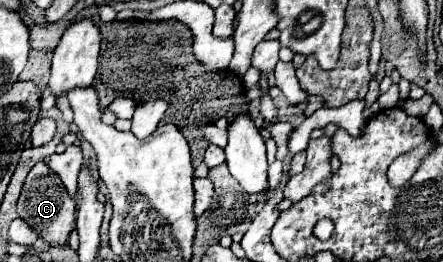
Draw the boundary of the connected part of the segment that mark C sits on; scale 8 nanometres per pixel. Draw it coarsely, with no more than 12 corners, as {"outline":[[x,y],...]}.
{"outline":[[44,162],[34,164],[18,216],[46,244],[62,246],[76,202]]}

